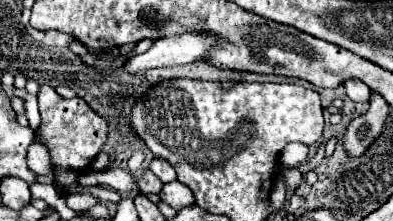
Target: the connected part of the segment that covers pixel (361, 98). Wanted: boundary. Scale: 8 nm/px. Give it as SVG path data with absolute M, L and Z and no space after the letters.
M349 79L345 81L345 91L347 91L347 97L351 101L357 101L357 103L369 103L371 101L371 89L359 81L359 79Z

